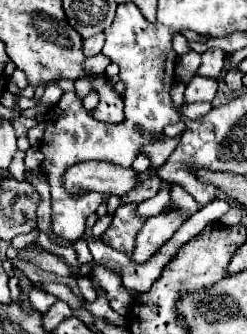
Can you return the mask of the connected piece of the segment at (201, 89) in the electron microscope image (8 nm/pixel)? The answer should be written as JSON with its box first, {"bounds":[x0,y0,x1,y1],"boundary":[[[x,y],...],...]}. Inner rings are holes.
{"bounds":[184,76,218,104],"boundary":[[[194,76],[194,80],[186,86],[184,92],[184,102],[192,104],[192,102],[212,102],[218,90],[218,82],[212,78],[202,78],[202,76]]]}

